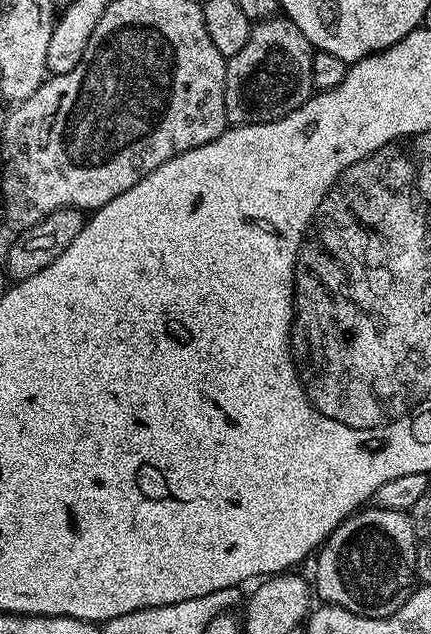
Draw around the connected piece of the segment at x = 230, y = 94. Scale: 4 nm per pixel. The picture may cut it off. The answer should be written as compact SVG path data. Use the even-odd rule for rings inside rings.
M273 16L257 21L246 44L242 44L234 57L227 59L224 103L229 123L245 126L273 122L297 110L314 93L313 53L314 47L290 19Z

